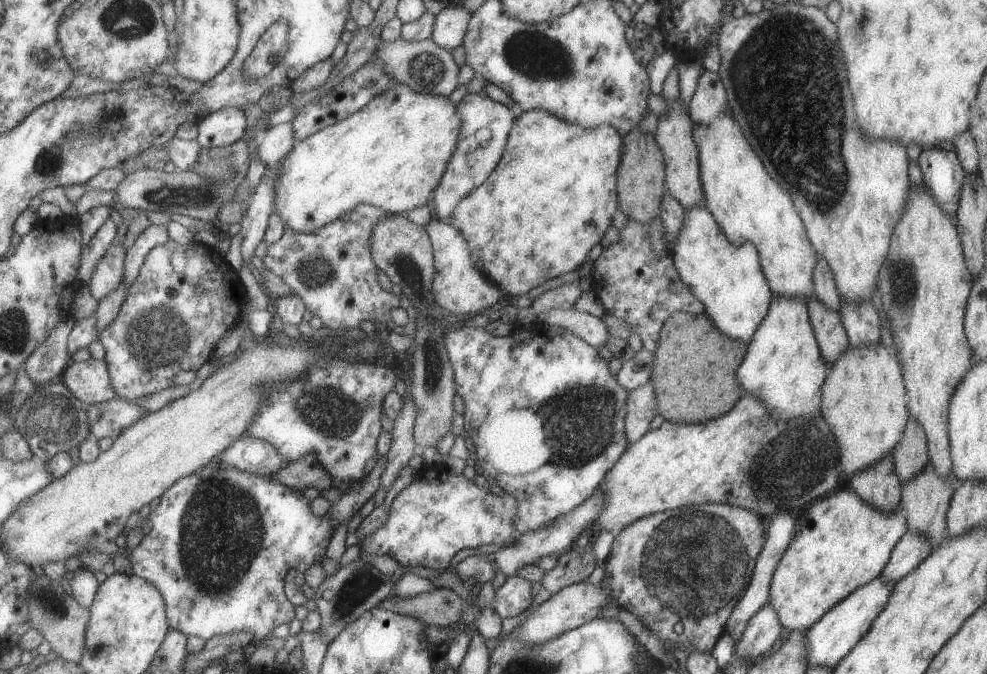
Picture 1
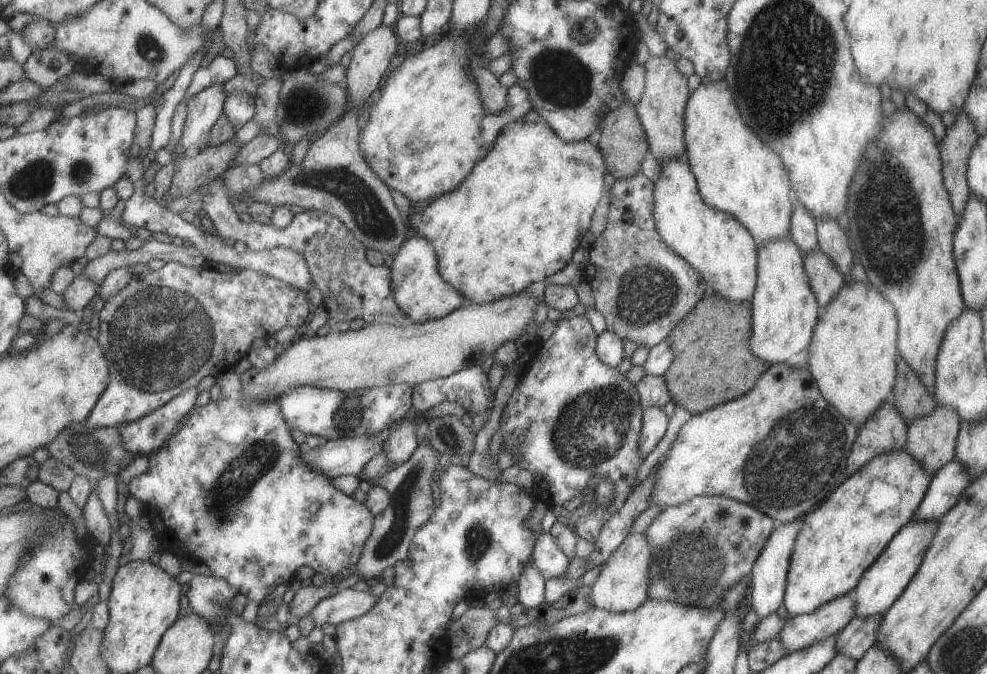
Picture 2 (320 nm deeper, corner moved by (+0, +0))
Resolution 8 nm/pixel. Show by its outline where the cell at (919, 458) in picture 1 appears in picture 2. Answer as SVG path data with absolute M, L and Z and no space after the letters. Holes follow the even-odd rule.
M899 356L891 402L907 424L915 417L929 414L937 405L934 395L925 388L918 374Z

